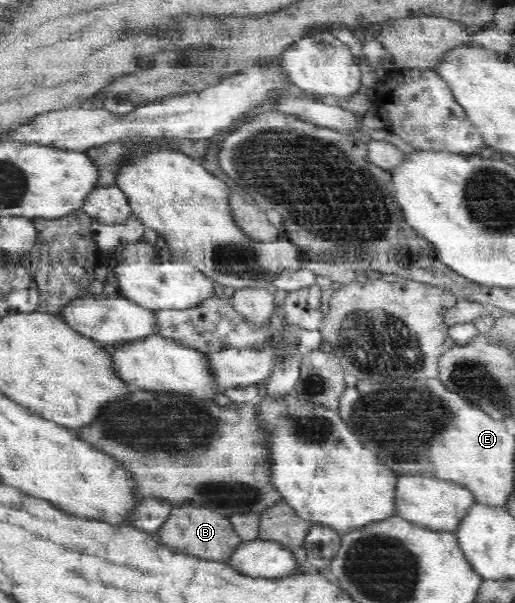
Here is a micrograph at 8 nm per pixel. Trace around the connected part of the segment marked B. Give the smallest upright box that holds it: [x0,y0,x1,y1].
[157,502,245,563]

